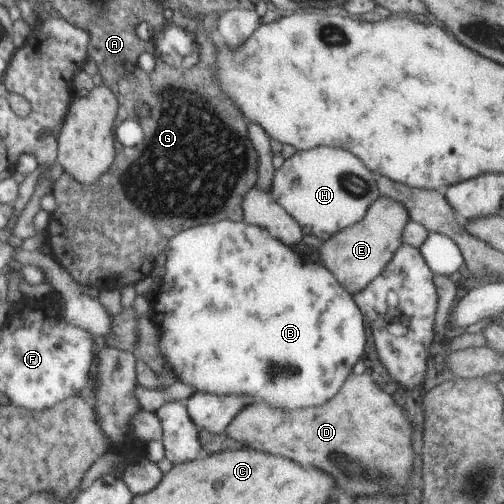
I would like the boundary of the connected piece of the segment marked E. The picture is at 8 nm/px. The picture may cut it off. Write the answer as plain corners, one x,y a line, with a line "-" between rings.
382,194
377,196
369,204
366,214
359,223
339,231
328,238
320,248
320,258
323,265
331,270
339,282
354,295
365,288
385,268
385,265
397,254
397,250
402,246
401,232
405,223
409,221
407,211
393,198
385,198

